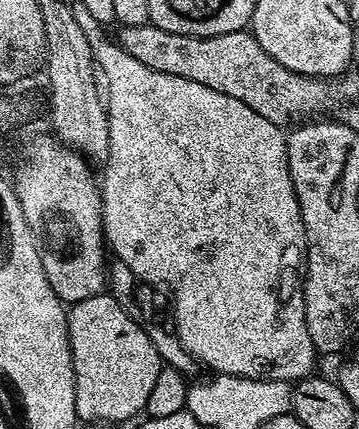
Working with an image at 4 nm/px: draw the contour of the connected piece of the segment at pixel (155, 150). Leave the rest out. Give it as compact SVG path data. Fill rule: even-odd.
M97 42L94 47L94 59L99 66L100 63L104 66L104 75L108 78L106 106L110 145L108 157L102 163L104 179L102 175L99 184L104 237L111 254L113 251L116 254L115 258L126 264L137 280L145 284L168 283L169 289L172 290L172 307L176 310L176 324L174 324L176 336L193 355L197 364L204 366L205 363L210 369L209 372L217 375L237 375L247 379L277 379L283 383L309 378L317 370L318 352L310 341L310 333L306 329L303 276L306 262L304 226L298 197L290 181L288 141L282 127L271 123L250 109L249 105L235 100L234 97L228 97L225 93L207 88L197 81L187 80L186 77L171 76L170 73L156 72L147 68L141 61L124 51L119 42Z

